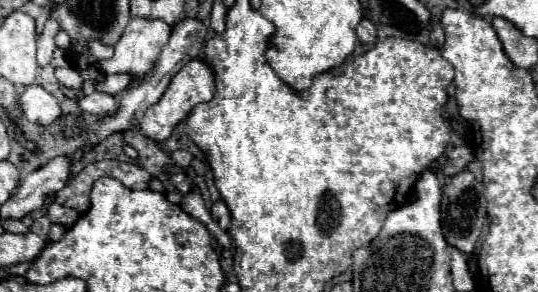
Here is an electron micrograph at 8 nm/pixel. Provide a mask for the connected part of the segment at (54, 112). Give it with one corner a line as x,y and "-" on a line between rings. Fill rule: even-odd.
31,84
23,88
23,94
19,96
23,114
29,122
35,124
53,124
59,116
61,116
61,108
59,102
53,94
49,94
43,86
39,84

